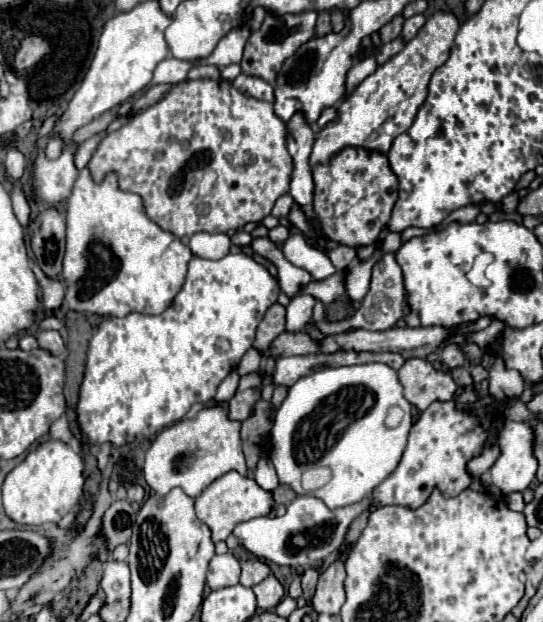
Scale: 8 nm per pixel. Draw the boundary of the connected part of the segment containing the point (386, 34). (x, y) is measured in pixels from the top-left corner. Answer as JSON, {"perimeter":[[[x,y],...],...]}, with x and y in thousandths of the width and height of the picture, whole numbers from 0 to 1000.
{"perimeter":[[[727,26],[716,39],[709,39],[705,45],[702,45],[702,68],[720,68],[720,64],[727,64],[735,55],[738,55],[738,45],[742,45],[742,35],[746,35],[746,29],[742,26]]]}

